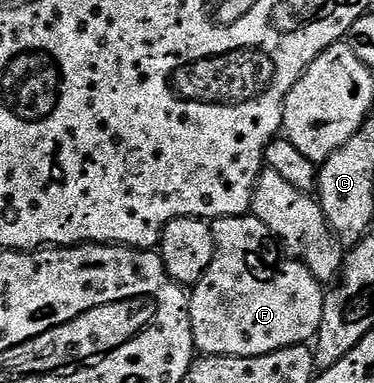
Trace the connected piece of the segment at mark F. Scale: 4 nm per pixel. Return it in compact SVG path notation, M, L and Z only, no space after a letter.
M253 214L226 216L211 224L215 257L189 292L195 347L205 356L264 356L282 348L314 341L321 326L324 285L298 259L285 254L269 226Z

